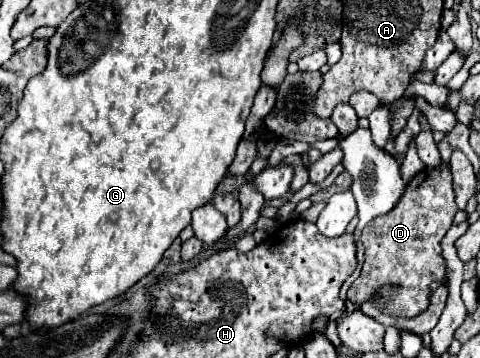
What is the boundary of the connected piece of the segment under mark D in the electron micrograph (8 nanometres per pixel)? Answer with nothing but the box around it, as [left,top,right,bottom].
[347,165,457,317]

